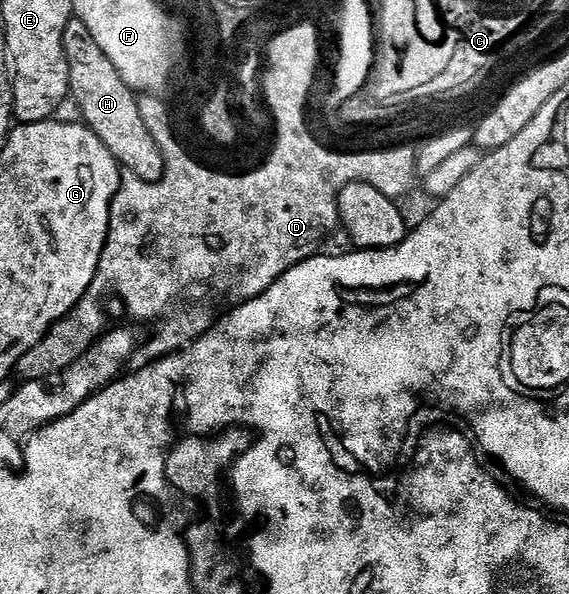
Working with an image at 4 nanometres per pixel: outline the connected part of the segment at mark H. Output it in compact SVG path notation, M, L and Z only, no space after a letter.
M76 18L70 20L67 30L63 34L63 54L69 63L69 94L72 103L77 103L77 108L81 111L80 119L95 133L99 142L103 142L103 146L107 146L107 150L111 150L117 163L128 175L130 172L131 175L138 176L142 185L160 182L165 177L165 159L157 146L158 139L149 133L142 120L142 105L133 89L127 86L127 82L123 82L123 78L119 78L119 70L115 70L111 58L107 58L107 54L103 54L103 50L99 50L99 42L95 42L95 38L91 38L91 30L87 30L83 21Z

